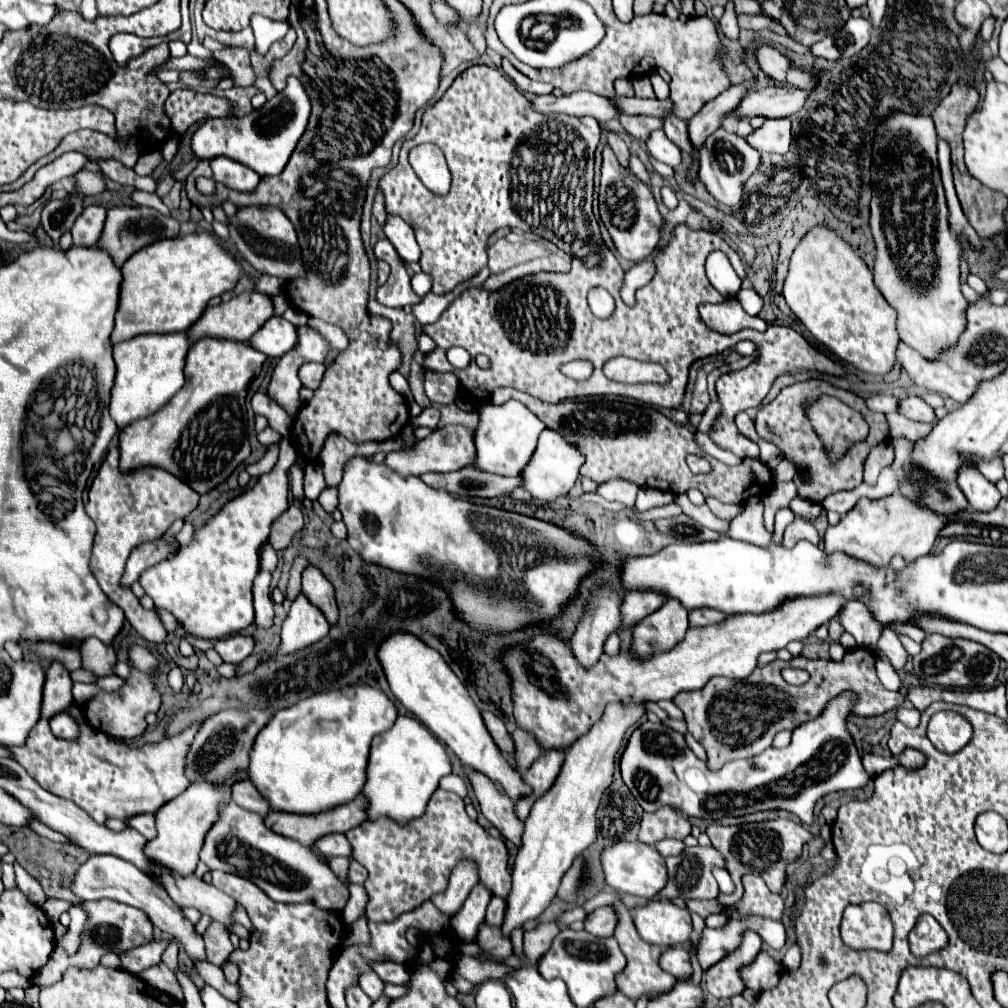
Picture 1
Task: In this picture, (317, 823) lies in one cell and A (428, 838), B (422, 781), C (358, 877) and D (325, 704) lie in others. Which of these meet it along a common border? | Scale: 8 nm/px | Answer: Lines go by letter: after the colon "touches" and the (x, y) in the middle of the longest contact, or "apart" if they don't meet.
A: touches (355, 826)
B: touches (366, 805)
C: apart
D: touches (319, 812)

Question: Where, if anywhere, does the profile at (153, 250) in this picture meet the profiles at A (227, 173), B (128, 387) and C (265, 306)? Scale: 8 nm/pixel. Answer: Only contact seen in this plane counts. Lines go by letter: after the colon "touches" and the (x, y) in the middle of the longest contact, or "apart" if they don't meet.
A: apart
B: touches (150, 333)
C: touches (198, 319)

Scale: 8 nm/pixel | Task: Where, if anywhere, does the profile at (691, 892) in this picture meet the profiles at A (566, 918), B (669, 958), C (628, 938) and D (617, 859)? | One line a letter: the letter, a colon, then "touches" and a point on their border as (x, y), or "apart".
A: apart
B: apart
C: apart
D: touches (667, 876)

